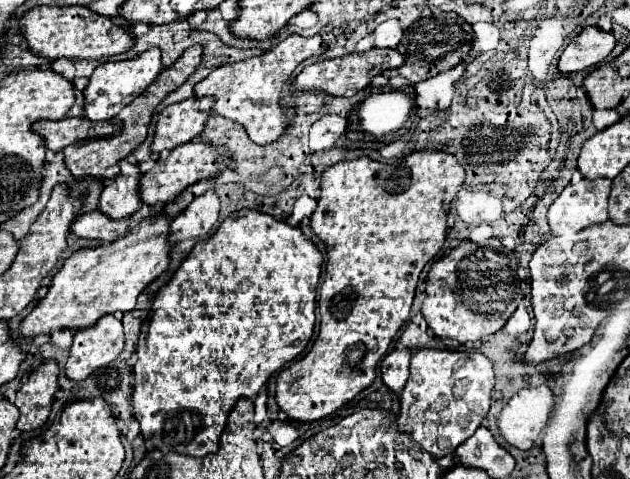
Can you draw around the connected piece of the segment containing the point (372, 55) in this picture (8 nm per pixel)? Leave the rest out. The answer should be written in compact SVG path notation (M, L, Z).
M373 48L373 50L367 50L363 54L347 54L347 56L341 56L341 58L333 58L333 60L327 60L327 62L317 62L317 64L311 64L311 66L305 66L295 82L293 82L293 90L309 90L309 88L317 88L317 90L325 90L327 94L333 94L333 96L353 96L357 94L359 90L363 90L373 76L385 72L385 70L393 70L393 68L399 68L403 66L403 54L399 54L397 50L391 50L391 48L385 48L385 50L379 50L379 48Z

